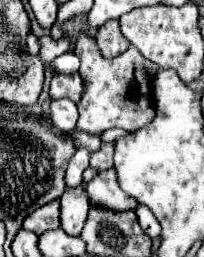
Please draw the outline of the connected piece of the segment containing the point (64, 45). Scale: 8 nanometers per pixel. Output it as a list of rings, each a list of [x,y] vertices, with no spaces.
[[[63,33],[61,39],[53,39],[49,35],[43,35],[43,37],[39,37],[39,41],[41,41],[41,53],[39,53],[39,57],[41,57],[41,61],[45,63],[47,69],[51,69],[51,63],[53,63],[53,59],[57,55],[67,53],[67,49],[71,49],[71,45],[73,45],[71,35],[67,35],[67,33]]]

